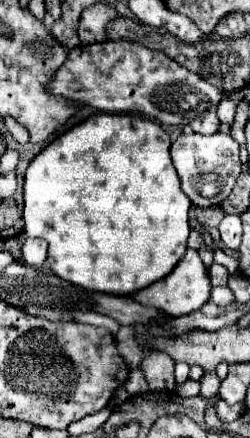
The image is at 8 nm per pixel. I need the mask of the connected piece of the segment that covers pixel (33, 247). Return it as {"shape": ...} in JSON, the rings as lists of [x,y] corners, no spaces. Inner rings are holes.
{"shape":[[[25,238],[25,244],[21,248],[23,258],[29,266],[43,266],[45,258],[47,258],[47,246],[45,240],[41,238]]]}

